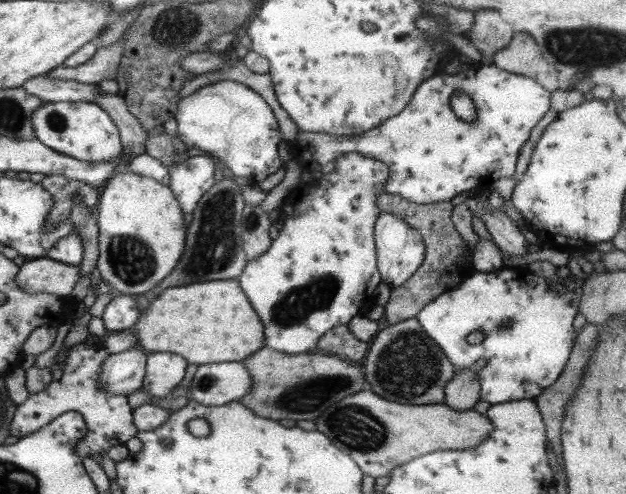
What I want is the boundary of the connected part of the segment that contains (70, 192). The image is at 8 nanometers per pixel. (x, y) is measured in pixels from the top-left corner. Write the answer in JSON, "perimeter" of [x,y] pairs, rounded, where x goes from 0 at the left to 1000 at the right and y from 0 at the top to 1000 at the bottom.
{"perimeter":[[[94,352],[73,354],[64,372],[85,397],[85,419],[72,447],[73,466],[86,462],[97,447],[110,441],[120,415],[120,399],[128,399],[141,423],[152,423],[160,405],[160,385],[152,377]]]}

